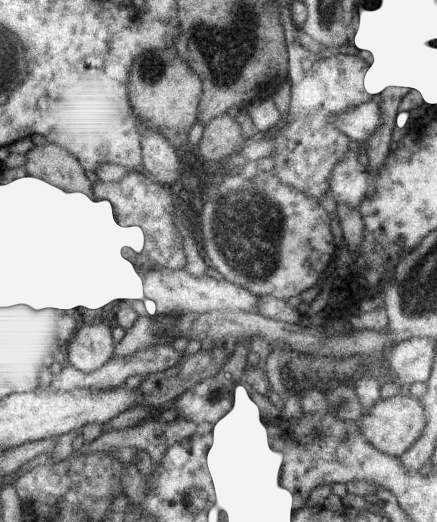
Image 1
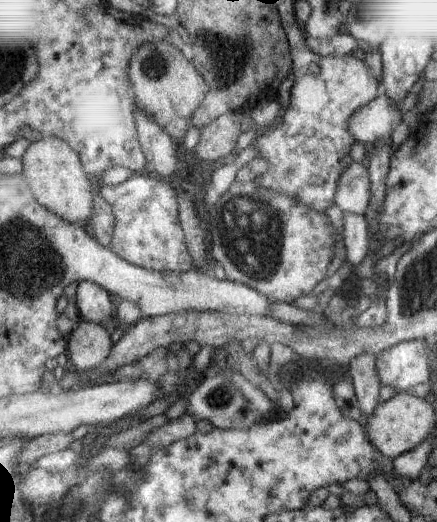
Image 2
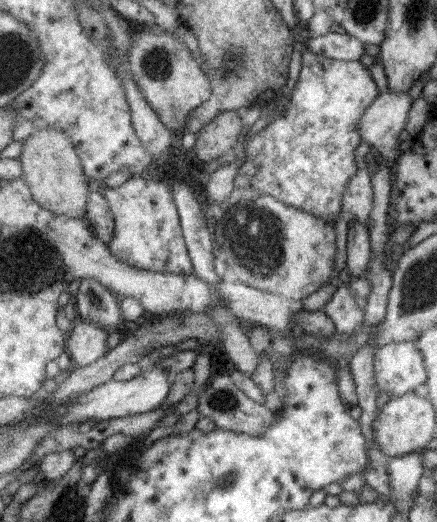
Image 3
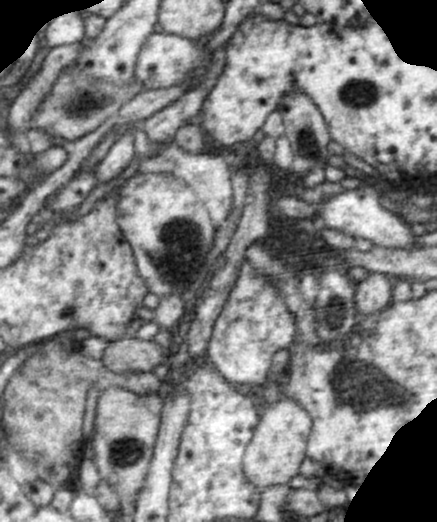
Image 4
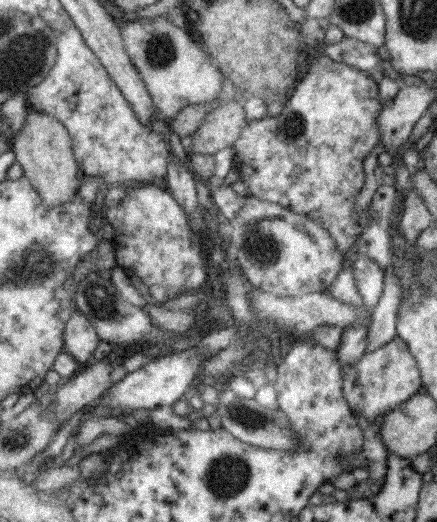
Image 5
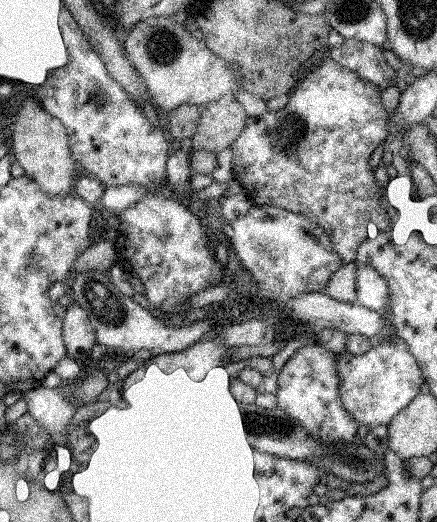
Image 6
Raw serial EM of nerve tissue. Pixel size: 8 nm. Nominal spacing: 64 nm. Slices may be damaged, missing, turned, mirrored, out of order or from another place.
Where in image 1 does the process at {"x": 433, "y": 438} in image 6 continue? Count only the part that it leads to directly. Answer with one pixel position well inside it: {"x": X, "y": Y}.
{"x": 393, "y": 426}

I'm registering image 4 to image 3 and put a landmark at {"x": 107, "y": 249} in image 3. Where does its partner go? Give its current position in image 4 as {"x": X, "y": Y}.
{"x": 292, "y": 345}

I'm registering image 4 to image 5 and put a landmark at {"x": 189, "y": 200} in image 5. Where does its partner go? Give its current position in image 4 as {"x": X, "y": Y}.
{"x": 199, "y": 326}

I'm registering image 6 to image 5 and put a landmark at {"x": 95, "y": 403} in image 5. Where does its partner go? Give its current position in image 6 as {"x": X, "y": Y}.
{"x": 95, "y": 403}

